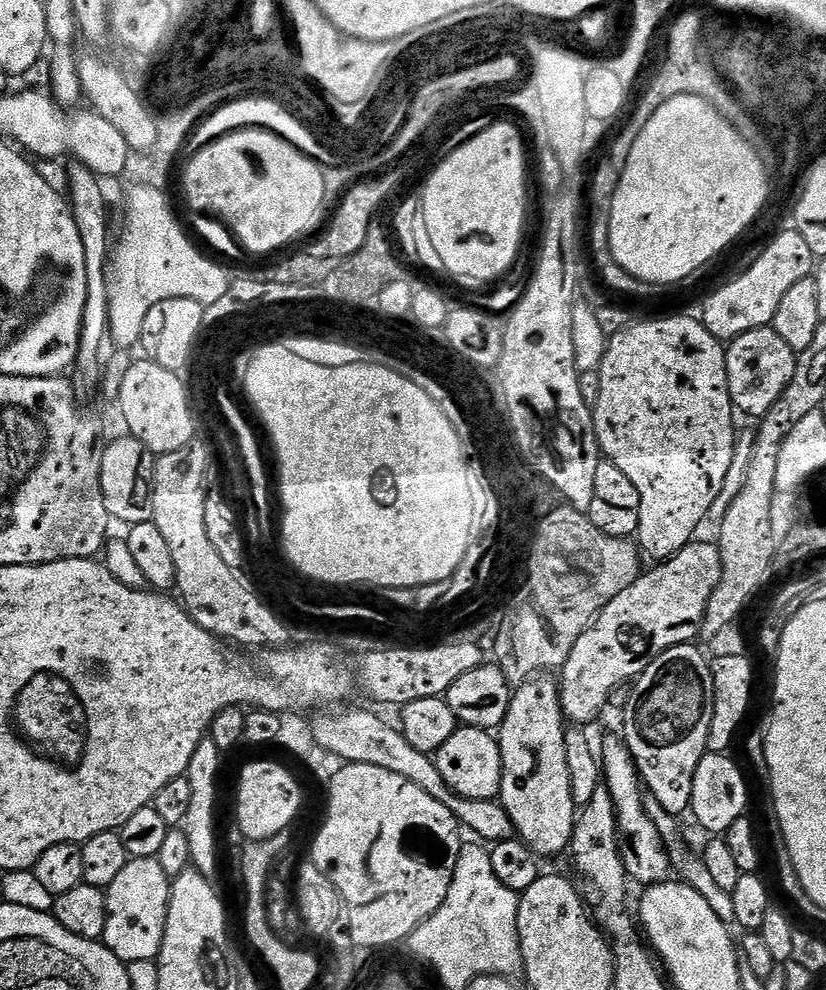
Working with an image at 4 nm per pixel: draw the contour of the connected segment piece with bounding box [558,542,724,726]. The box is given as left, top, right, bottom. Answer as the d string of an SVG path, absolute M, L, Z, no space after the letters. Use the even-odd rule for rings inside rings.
M715 543L687 544L678 555L657 563L652 566L656 568L649 572L647 569L633 584L626 586L626 590L622 590L614 602L602 609L599 618L577 640L571 641L564 667L558 672L558 683L565 717L573 725L587 726L607 706L615 688L635 681L646 666L650 666L650 662L666 650L679 644L691 644L697 639L695 636L701 635L706 606L722 578L723 565L719 547Z

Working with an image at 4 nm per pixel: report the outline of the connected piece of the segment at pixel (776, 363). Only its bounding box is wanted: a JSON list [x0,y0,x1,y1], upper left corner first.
[724,326,797,418]

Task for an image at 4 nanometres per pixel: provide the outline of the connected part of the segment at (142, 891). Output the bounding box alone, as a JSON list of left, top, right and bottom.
[102,858,172,965]

